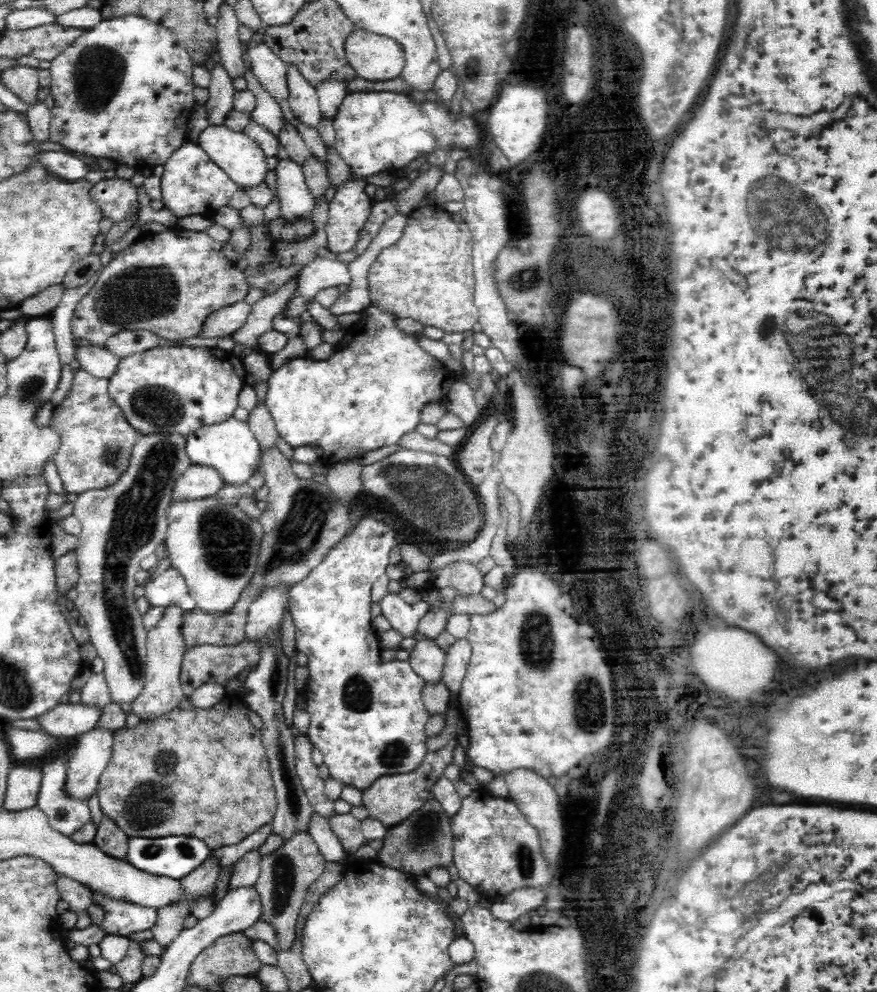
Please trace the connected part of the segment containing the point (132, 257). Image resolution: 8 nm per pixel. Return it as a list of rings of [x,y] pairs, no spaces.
[[[170,228],[142,235],[128,248],[117,252],[108,266],[97,275],[92,288],[80,299],[71,320],[73,337],[100,348],[122,329],[149,330],[163,340],[178,341],[197,336],[206,317],[225,306],[244,300],[249,283],[240,270],[222,252],[221,244],[206,231]]]

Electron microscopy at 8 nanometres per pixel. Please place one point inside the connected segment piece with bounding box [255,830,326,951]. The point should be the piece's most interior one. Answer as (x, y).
(286, 874)

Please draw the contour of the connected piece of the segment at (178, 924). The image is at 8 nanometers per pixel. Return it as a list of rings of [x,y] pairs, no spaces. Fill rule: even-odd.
[[[174,903],[161,906],[157,910],[157,921],[152,926],[153,939],[162,945],[162,949],[170,944],[180,931],[184,929],[184,920],[190,916],[190,909],[186,909],[186,903]]]

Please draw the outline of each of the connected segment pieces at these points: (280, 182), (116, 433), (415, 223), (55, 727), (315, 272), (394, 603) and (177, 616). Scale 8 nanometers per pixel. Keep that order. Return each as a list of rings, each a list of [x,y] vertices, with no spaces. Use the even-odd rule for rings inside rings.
[[[278,160],[276,176],[278,177],[274,193],[280,201],[280,216],[284,221],[310,218],[316,199],[308,193],[306,180],[303,176],[303,166],[290,160]]]
[[[80,368],[74,372],[73,387],[53,411],[49,426],[61,430],[61,445],[53,454],[53,463],[67,494],[112,486],[130,464],[130,450],[139,432],[126,421],[120,406],[110,398],[105,378],[94,378]]]
[[[441,202],[412,211],[403,226],[401,237],[392,246],[384,247],[368,272],[371,303],[384,307],[398,318],[412,318],[424,326],[440,328],[445,334],[463,333],[476,324],[479,312],[475,305],[475,278],[471,232],[465,222],[455,222]]]
[[[58,703],[37,717],[42,731],[55,737],[76,738],[95,728],[101,717],[100,706],[80,703]]]
[[[337,254],[316,256],[298,275],[298,285],[285,307],[285,316],[301,325],[300,314],[308,310],[315,294],[324,288],[351,284],[348,264],[338,261]]]
[[[387,592],[379,602],[382,607],[382,616],[388,619],[390,626],[405,638],[419,638],[417,626],[424,615],[429,611],[426,601],[406,604],[399,593]]]
[[[176,605],[168,606],[162,620],[154,629],[147,632],[145,684],[142,694],[138,694],[138,697],[131,702],[131,714],[139,722],[161,718],[178,707],[185,697],[180,681],[181,666],[186,652],[186,643],[182,637],[182,620],[184,620],[184,611]]]

